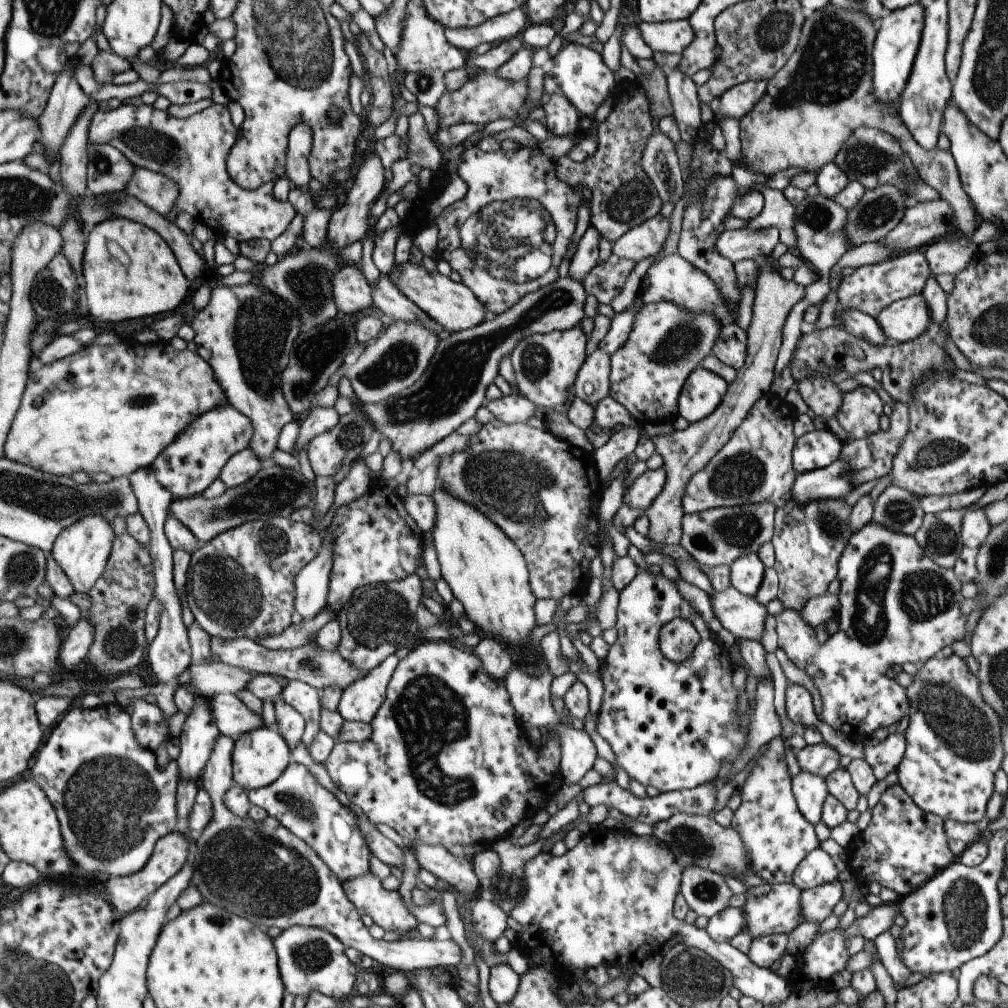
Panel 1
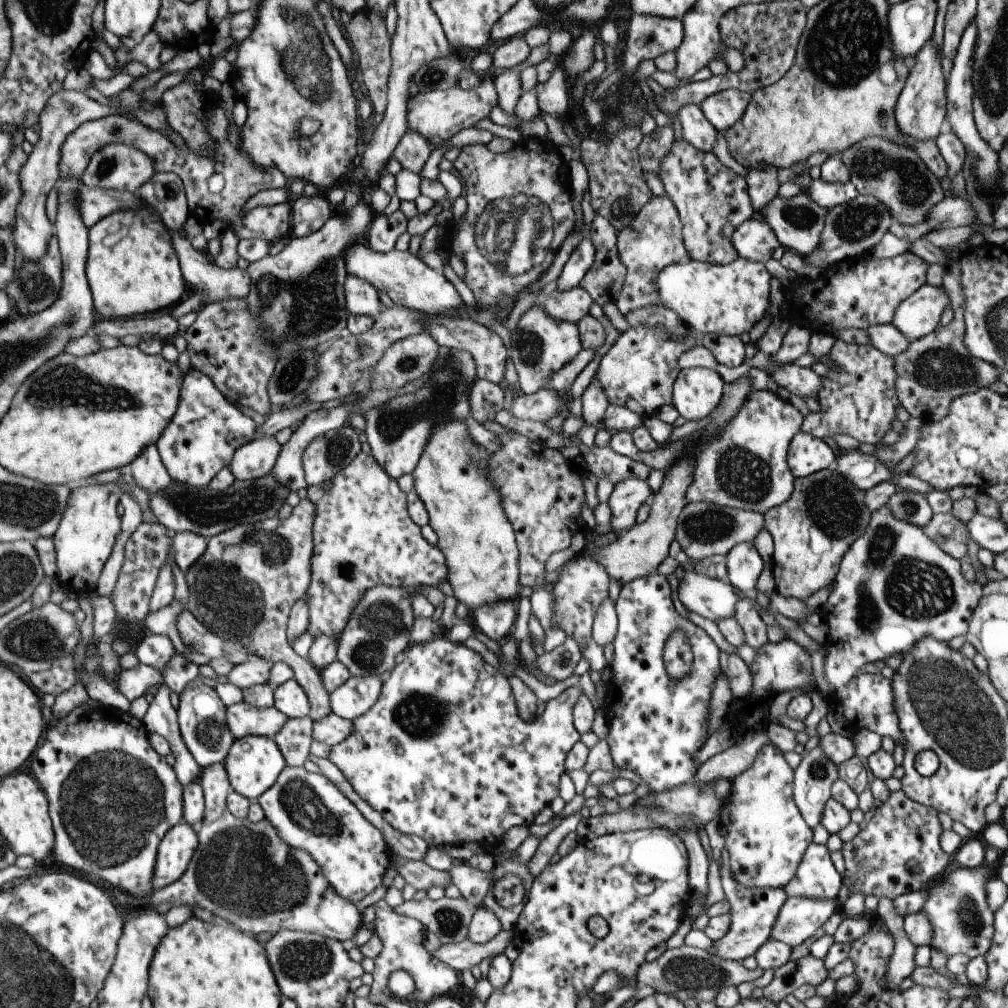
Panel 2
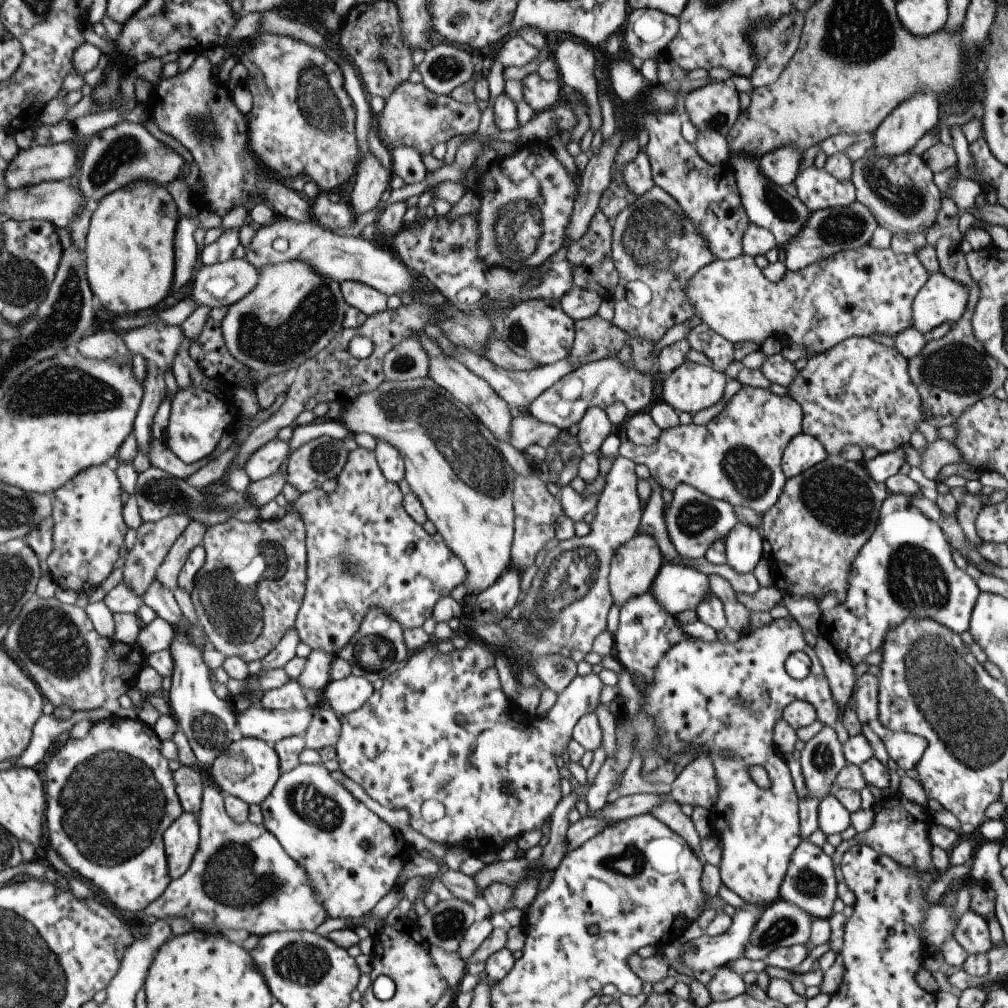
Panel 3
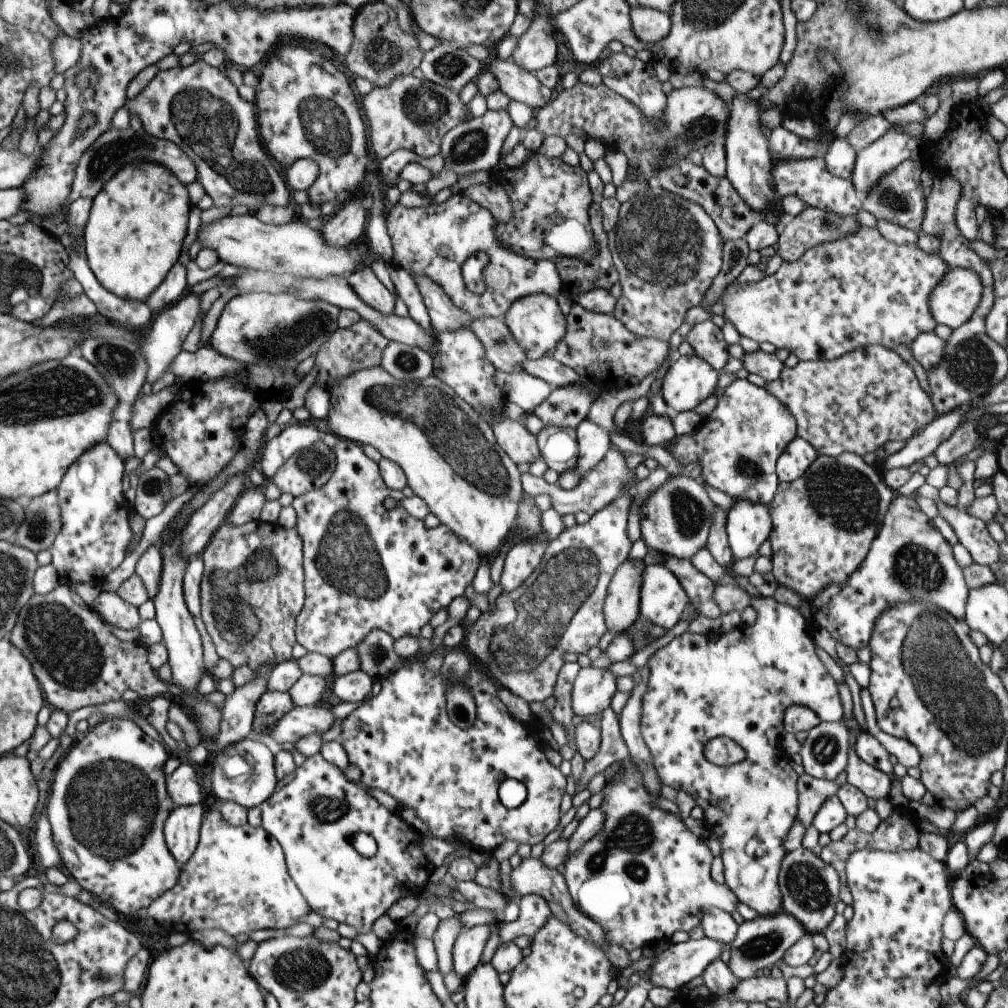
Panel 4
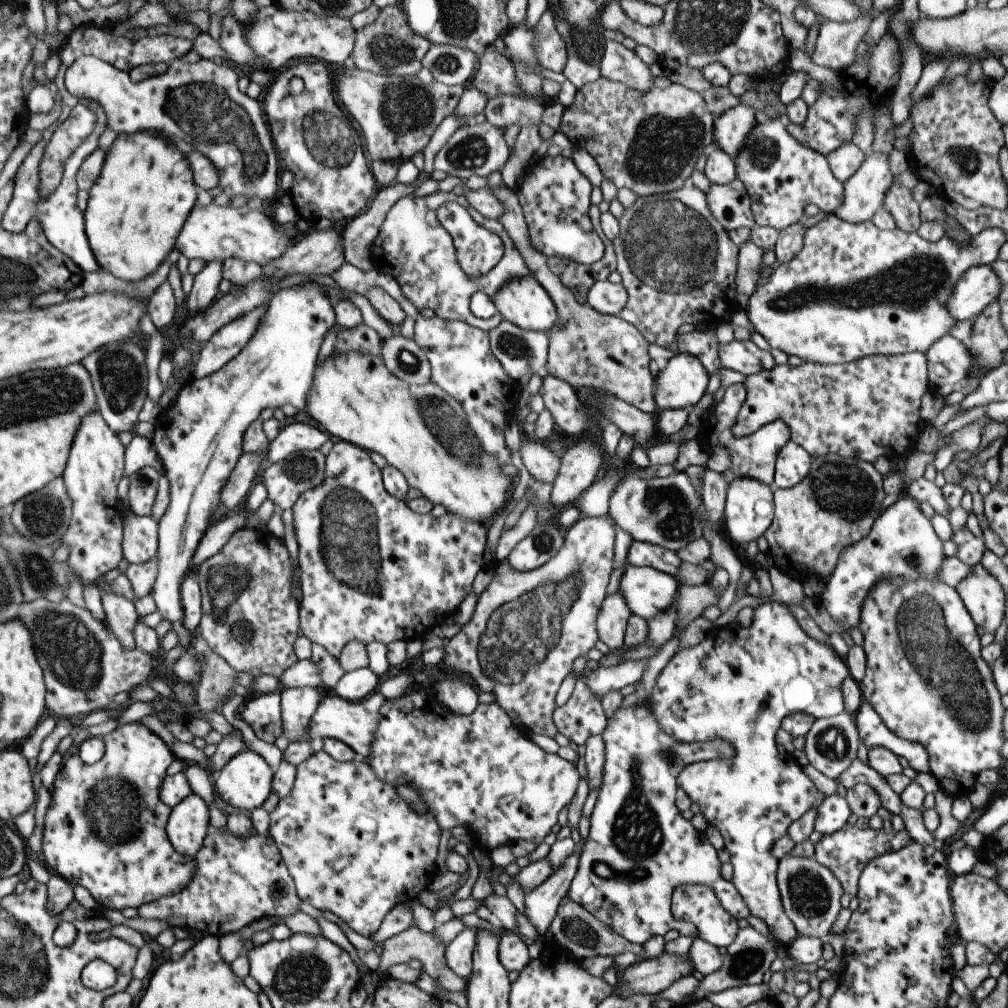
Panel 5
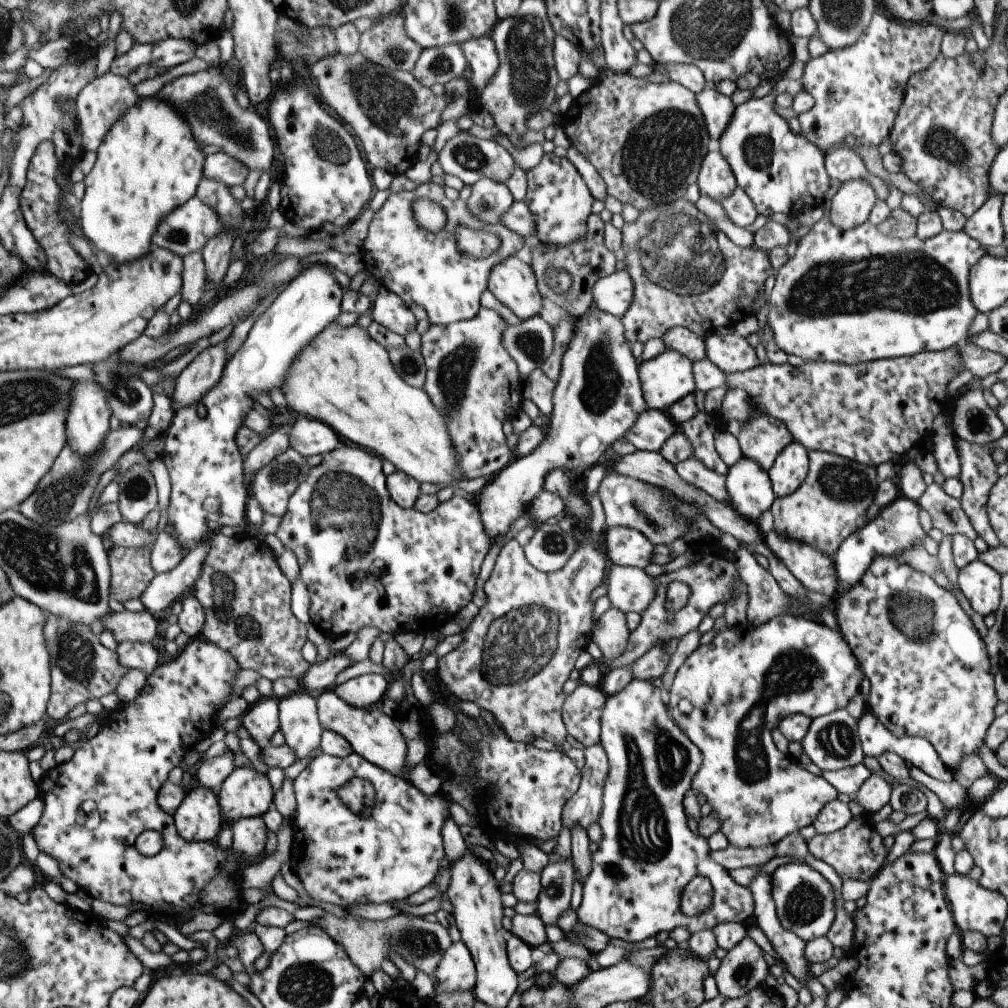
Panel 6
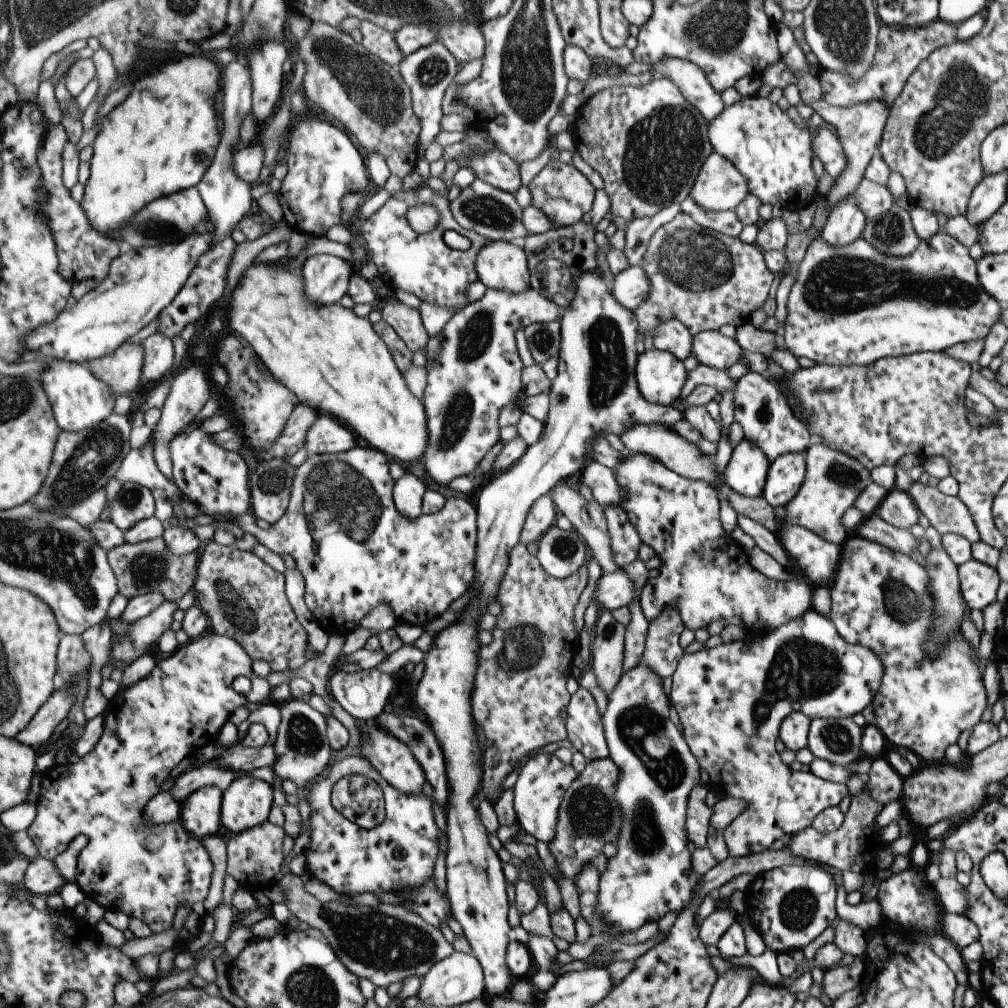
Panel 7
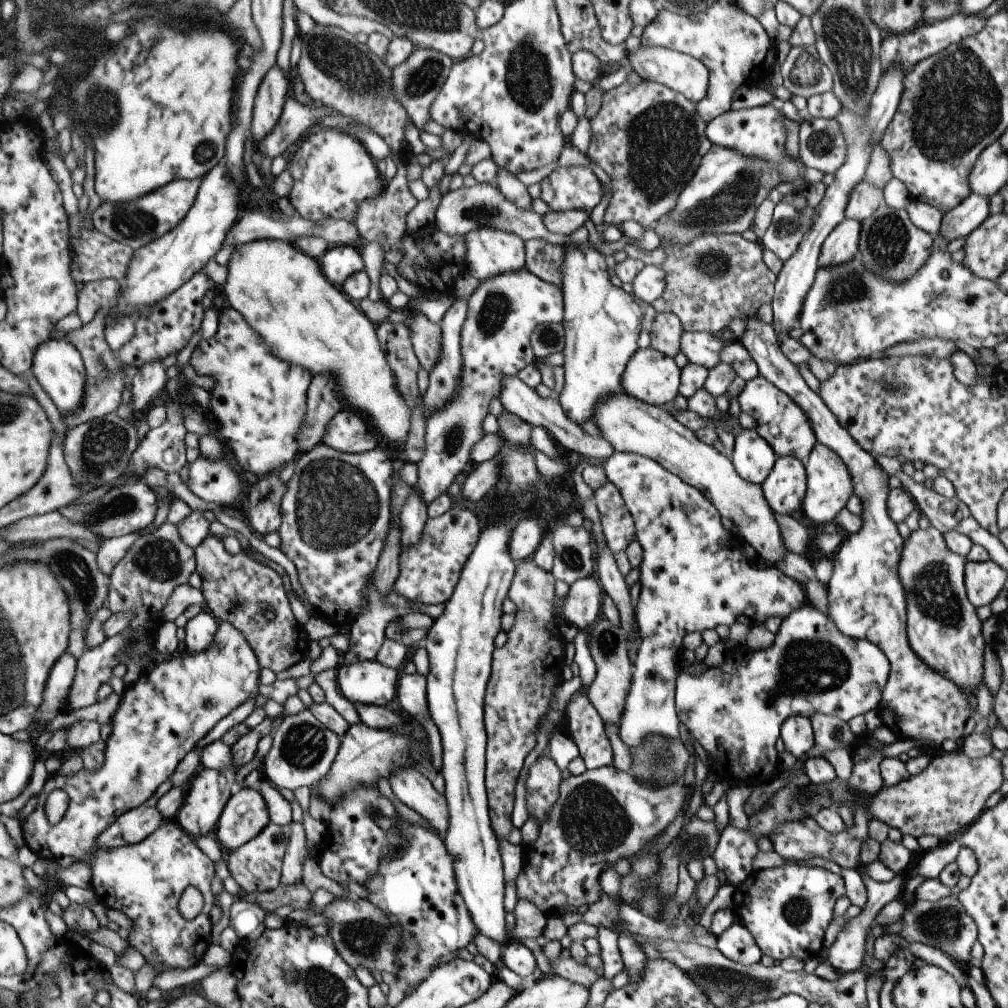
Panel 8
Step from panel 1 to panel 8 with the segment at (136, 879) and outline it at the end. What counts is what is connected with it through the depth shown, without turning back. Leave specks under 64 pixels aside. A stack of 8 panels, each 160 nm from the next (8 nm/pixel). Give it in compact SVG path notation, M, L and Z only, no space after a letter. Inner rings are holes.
M202 769L194 777L190 787L185 788L184 802L175 816L175 820L181 829L192 839L197 836L207 835L213 832L217 820L220 818L221 811L232 795L235 787L234 772L236 770L227 769L221 772L213 769Z

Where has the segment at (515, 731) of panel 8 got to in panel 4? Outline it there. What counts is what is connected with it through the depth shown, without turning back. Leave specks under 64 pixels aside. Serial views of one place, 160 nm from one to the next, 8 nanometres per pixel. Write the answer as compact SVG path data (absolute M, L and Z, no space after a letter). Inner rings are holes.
M625 488L625 490L621 492L621 496L619 496L619 498L611 500L605 508L595 512L587 522L578 525L576 524L571 528L564 527L564 529L557 535L557 538L551 539L548 542L548 547L545 549L544 555L541 557L541 560L535 567L535 570L533 570L533 572L531 572L531 574L523 580L517 588L514 588L509 592L502 591L501 594L497 596L497 600L493 602L493 606L489 605L487 612L481 612L481 615L477 620L475 620L473 626L471 626L469 630L466 630L467 634L463 634L462 632L460 640L462 648L465 648L465 651L467 650L469 654L473 654L473 656L479 660L479 664L487 666L488 670L486 671L486 674L491 676L500 688L509 690L511 694L515 694L515 696L523 698L527 703L543 701L545 698L549 698L549 696L552 695L560 666L563 666L563 663L568 659L575 657L577 654L586 654L591 647L597 646L600 636L605 634L606 631L602 615L602 606L605 600L609 581L611 580L615 569L627 559L630 546L632 545L627 539L625 533L625 522L627 522L632 496L633 488Z

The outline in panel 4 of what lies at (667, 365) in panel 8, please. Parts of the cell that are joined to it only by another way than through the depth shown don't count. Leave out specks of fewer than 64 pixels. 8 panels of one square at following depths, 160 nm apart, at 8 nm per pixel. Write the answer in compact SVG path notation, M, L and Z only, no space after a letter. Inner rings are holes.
M678 355L661 380L663 403L672 411L692 411L715 392L718 376L717 371L696 355Z

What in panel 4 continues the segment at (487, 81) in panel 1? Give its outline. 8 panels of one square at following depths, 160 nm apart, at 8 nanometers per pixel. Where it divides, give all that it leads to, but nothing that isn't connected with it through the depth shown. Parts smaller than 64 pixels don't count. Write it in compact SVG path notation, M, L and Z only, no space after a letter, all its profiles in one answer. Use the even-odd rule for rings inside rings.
M412 75L396 76L387 86L373 87L369 93L359 95L357 100L367 128L369 151L376 160L397 149L407 149L422 157L437 154L442 136L465 122L469 113L453 90Z

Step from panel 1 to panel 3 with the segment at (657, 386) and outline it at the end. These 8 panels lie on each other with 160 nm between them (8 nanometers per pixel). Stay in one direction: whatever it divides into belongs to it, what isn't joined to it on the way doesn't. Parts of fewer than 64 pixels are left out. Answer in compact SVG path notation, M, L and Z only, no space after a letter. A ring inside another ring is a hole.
M607 357L598 361L589 362L575 367L569 374L563 375L545 392L539 393L525 412L534 416L539 422L553 425L558 429L568 429L577 424L583 413L597 407L605 410L613 402L622 402L629 414L642 411L646 404L653 401L651 398L651 373L640 375L633 369L633 362L624 367L615 357Z

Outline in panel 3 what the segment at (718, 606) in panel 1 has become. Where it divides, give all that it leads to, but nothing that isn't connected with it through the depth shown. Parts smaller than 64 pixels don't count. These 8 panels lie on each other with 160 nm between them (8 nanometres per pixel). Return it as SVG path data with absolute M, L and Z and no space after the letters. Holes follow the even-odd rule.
M662 563L648 588L666 613L675 617L683 610L695 610L710 592L707 577L683 565Z

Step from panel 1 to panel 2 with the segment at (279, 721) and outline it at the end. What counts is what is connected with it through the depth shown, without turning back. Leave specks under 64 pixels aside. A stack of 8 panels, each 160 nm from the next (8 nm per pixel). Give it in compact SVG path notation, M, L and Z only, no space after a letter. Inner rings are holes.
M308 715L289 717L279 732L272 738L280 750L284 764L301 767L310 753L310 735L312 720Z

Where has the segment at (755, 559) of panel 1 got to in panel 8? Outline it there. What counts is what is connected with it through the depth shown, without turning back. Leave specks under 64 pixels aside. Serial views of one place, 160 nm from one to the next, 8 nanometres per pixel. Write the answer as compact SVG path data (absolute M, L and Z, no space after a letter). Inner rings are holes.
M740 429L734 436L730 461L742 479L760 485L769 474L775 459L774 450L754 429Z

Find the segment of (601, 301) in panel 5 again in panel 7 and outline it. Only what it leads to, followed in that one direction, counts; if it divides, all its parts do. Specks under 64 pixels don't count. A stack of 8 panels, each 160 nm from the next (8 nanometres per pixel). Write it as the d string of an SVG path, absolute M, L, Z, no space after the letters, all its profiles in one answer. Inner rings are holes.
M640 265L629 266L615 275L611 282L611 294L622 307L634 311L646 298L650 284Z

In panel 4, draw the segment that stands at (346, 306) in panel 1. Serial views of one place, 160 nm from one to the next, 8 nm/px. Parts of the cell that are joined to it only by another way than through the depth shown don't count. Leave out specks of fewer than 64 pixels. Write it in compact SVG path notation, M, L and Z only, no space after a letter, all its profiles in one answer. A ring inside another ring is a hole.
M368 265L355 269L347 277L349 286L365 304L380 315L393 314L395 296L387 291L385 285L375 277Z

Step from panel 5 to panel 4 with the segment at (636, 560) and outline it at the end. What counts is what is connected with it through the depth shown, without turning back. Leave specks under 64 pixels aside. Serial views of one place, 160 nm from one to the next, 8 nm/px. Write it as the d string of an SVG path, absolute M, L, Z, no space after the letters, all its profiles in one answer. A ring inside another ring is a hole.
M660 554L660 564L672 572L687 595L688 602L694 606L696 614L717 618L721 616L718 606L714 603L711 582L704 574L693 568L689 559L678 559L671 555Z

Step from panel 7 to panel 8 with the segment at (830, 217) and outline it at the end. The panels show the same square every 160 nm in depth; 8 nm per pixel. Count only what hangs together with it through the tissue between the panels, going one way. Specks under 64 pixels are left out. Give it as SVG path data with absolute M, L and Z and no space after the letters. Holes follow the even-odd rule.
M844 217L821 243L818 268L845 264L858 253L860 222Z

